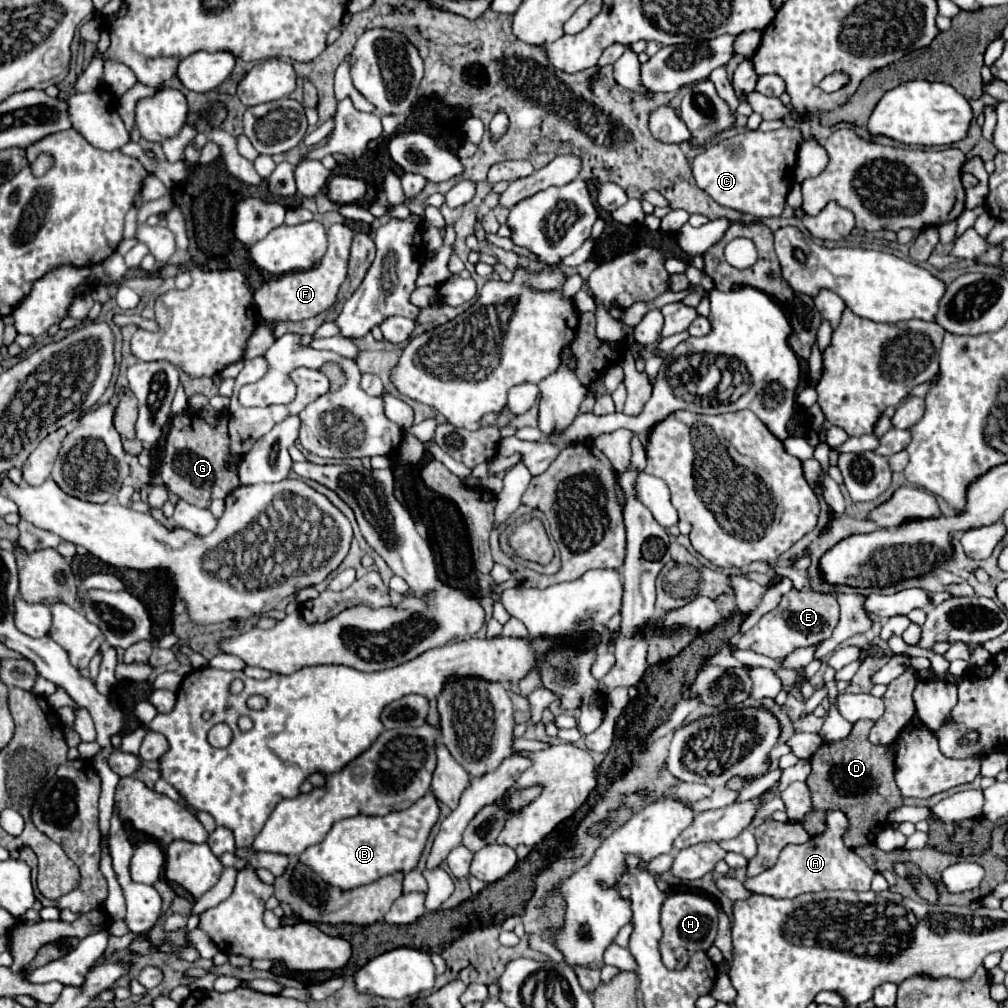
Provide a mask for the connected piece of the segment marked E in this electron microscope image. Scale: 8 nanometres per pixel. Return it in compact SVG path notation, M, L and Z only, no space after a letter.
M792 587L788 593L782 595L778 607L762 615L762 619L752 629L748 629L744 635L738 637L738 641L734 641L734 647L750 649L772 659L784 659L796 647L808 647L826 641L838 625L838 615L838 603L832 595L818 591L800 591Z

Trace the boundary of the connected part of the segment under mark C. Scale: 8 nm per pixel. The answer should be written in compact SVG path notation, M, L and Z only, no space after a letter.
M782 127L778 131L748 131L704 149L694 161L692 171L700 189L704 189L718 205L750 213L756 217L778 217L784 211L786 195L794 183L796 151L802 133L798 127Z

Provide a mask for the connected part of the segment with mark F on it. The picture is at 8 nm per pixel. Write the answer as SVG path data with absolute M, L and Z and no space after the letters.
M332 223L328 229L328 243L330 245L328 245L326 255L312 269L280 275L272 281L266 281L260 289L254 291L254 301L256 301L256 307L258 307L262 319L302 321L302 319L314 317L334 305L338 287L346 279L346 267L348 267L350 243L352 243L350 227L346 227L344 223Z

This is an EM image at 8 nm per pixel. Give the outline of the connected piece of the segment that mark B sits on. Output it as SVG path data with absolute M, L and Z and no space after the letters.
M424 795L412 807L390 813L386 817L356 815L334 823L328 837L318 845L308 847L298 857L298 861L308 865L324 883L336 889L354 889L360 885L368 885L398 871L408 873L416 867L428 841L430 829L438 821L438 815L440 809L434 795Z

